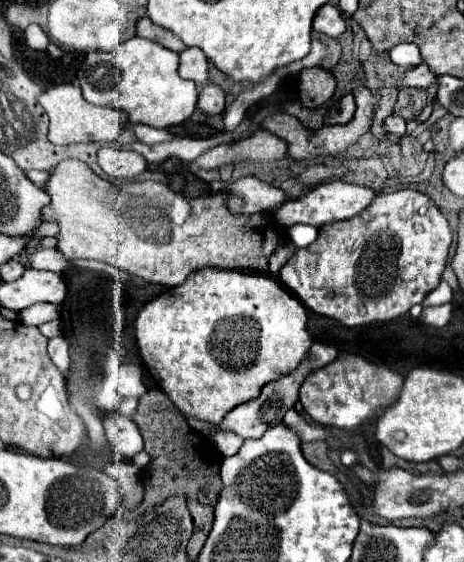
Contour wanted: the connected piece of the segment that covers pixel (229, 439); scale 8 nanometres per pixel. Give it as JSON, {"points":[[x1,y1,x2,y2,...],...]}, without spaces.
{"points":[[225,432,225,434,215,434,213,436,213,442,215,442,215,446,221,450,221,454,223,456,233,456,233,454,237,454,237,450,241,448,241,444,243,444,243,440,237,436,237,434,229,434,229,432]]}

